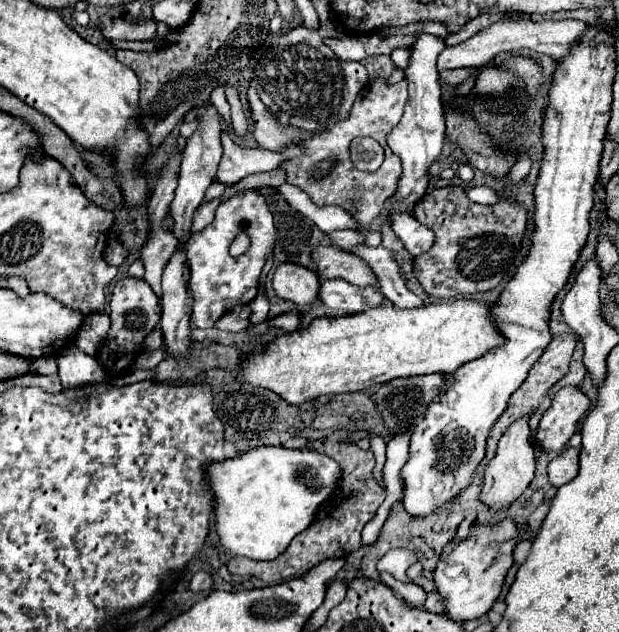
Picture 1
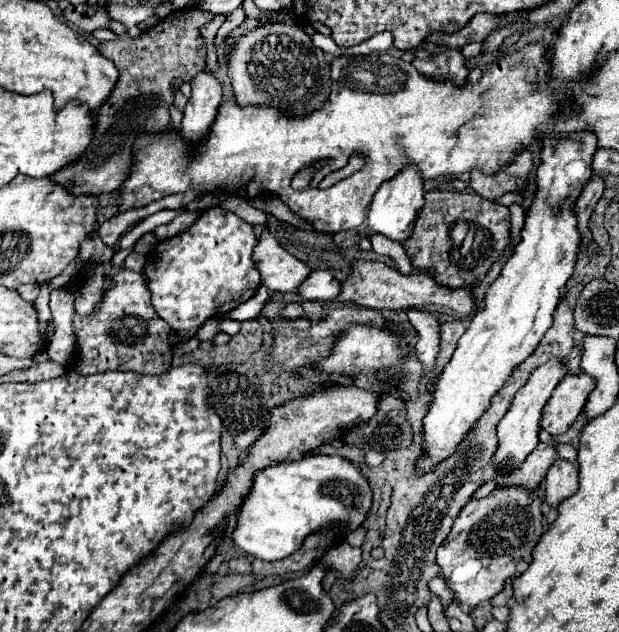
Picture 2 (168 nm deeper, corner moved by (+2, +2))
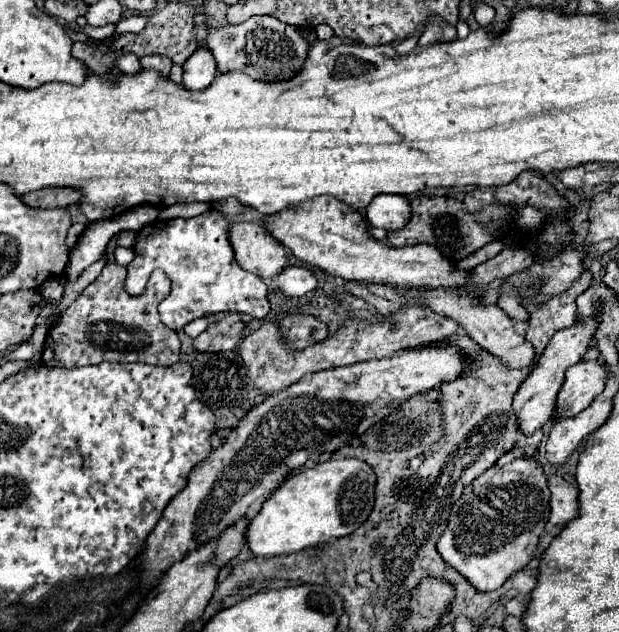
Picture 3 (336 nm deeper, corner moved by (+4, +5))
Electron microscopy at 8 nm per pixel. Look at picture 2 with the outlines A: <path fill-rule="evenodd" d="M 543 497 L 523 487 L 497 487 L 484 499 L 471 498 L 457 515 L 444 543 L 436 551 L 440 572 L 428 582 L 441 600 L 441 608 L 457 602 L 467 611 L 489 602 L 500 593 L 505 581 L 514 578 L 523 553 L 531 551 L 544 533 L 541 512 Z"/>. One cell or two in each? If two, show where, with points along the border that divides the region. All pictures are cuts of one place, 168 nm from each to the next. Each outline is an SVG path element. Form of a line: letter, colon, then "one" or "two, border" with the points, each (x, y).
A: two, border (441, 571), (446, 586), (454, 600)

